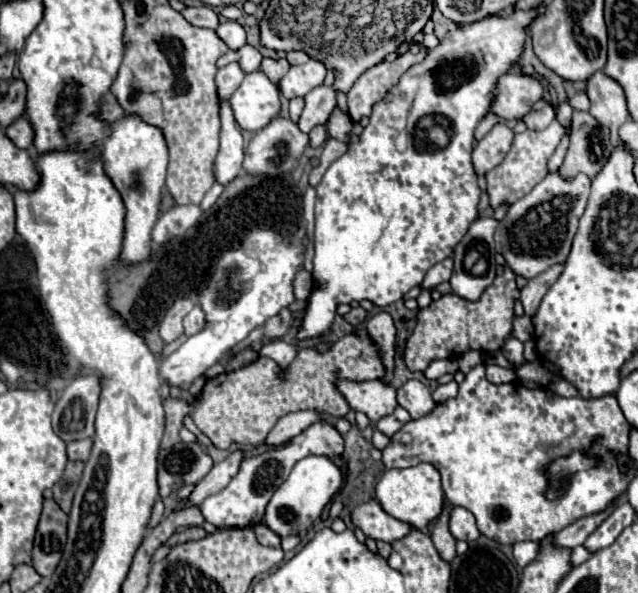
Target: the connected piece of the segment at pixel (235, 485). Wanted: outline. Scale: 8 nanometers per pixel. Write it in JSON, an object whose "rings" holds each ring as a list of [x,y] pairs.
{"rings":[[[327,419],[315,421],[303,433],[289,439],[279,449],[271,449],[269,453],[261,453],[257,457],[245,459],[241,463],[239,473],[229,481],[229,485],[223,491],[207,497],[199,505],[201,513],[215,527],[251,527],[251,525],[259,523],[261,517],[263,517],[263,509],[265,509],[267,501],[271,499],[271,493],[289,477],[289,473],[291,473],[291,469],[295,467],[297,461],[301,461],[305,457],[311,457],[311,455],[327,457],[329,461],[333,461],[335,457],[345,455],[345,439],[335,429],[335,425],[329,423]]]}

